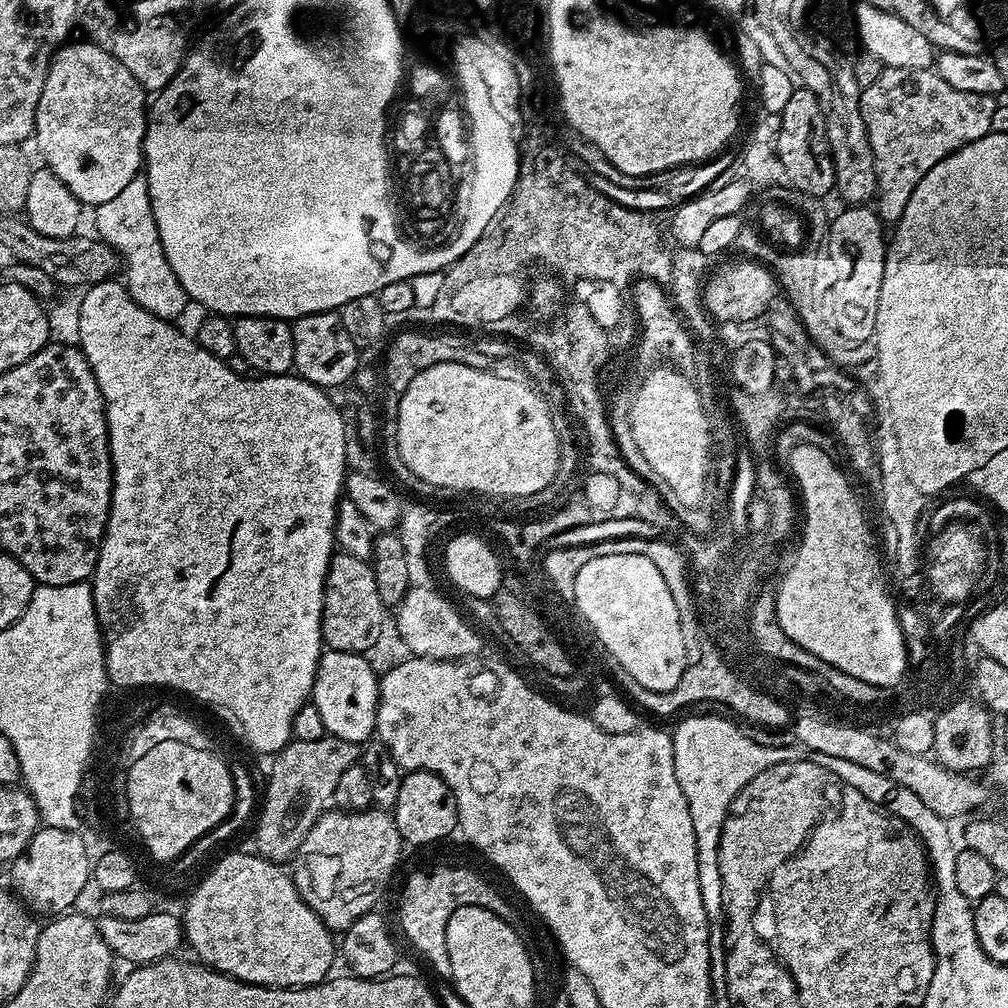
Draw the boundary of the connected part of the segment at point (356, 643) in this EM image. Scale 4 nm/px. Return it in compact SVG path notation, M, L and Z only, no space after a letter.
M337 551L328 563L328 573L324 583L324 601L322 602L322 622L320 623L320 639L325 649L333 652L358 652L368 654L368 651L380 640L384 632L384 606L381 595L378 594L375 572L371 563L362 558L354 558L354 554Z

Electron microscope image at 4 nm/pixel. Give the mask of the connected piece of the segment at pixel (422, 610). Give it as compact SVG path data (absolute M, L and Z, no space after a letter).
M410 587L395 609L396 632L411 655L426 660L466 660L481 650L480 636L456 613L456 608L435 587Z

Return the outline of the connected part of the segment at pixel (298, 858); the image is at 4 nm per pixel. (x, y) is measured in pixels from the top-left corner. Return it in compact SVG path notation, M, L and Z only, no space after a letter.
M375 806L364 812L328 810L318 817L306 838L302 839L296 855L290 860L290 875L300 897L320 915L326 927L329 930L343 930L362 918L362 914L377 907L376 895L387 886L388 879L400 860L400 848L402 849L400 831L391 811Z

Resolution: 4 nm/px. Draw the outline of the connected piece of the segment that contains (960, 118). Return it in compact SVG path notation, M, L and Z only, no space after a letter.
M884 67L871 86L863 88L860 94L862 122L866 122L866 134L870 138L870 150L874 150L874 170L876 171L876 195L874 211L885 225L895 226L906 214L906 205L910 202L910 194L914 194L914 186L938 166L951 152L957 152L962 146L987 136L992 131L990 122L994 119L997 101L986 94L965 94L963 90L954 90L942 78L932 78L932 70L922 68L922 76L908 76L904 68Z

